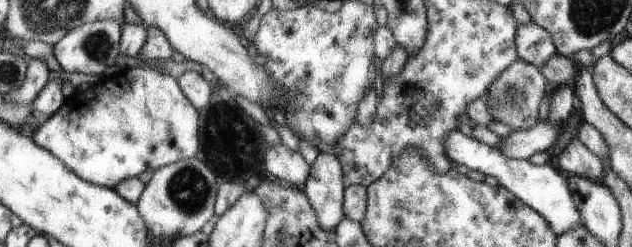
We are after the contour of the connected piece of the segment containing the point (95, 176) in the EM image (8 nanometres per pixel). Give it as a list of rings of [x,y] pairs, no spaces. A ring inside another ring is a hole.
[[[124,68],[112,76],[102,76],[94,85],[69,93],[65,103],[45,122],[31,132],[36,145],[52,153],[81,180],[104,188],[114,188],[123,180],[140,175],[146,169],[156,170],[167,164],[195,158],[198,149],[198,110],[182,94],[177,81],[160,69]]]

